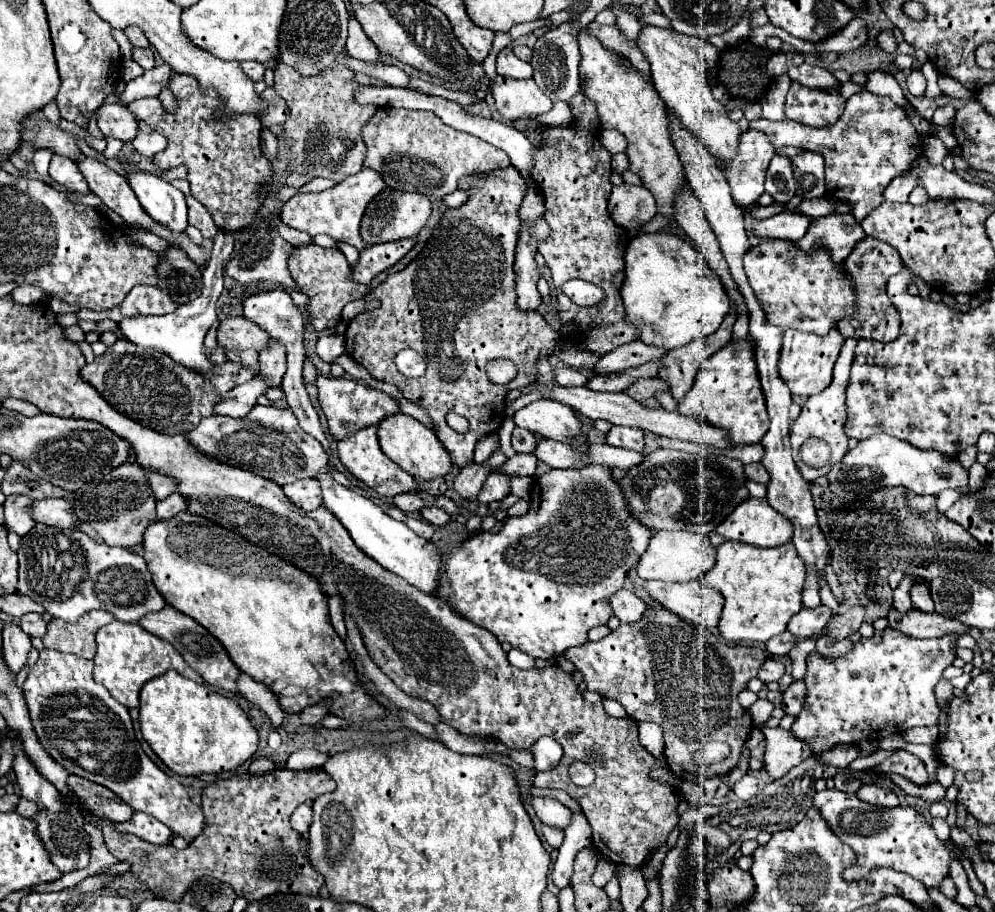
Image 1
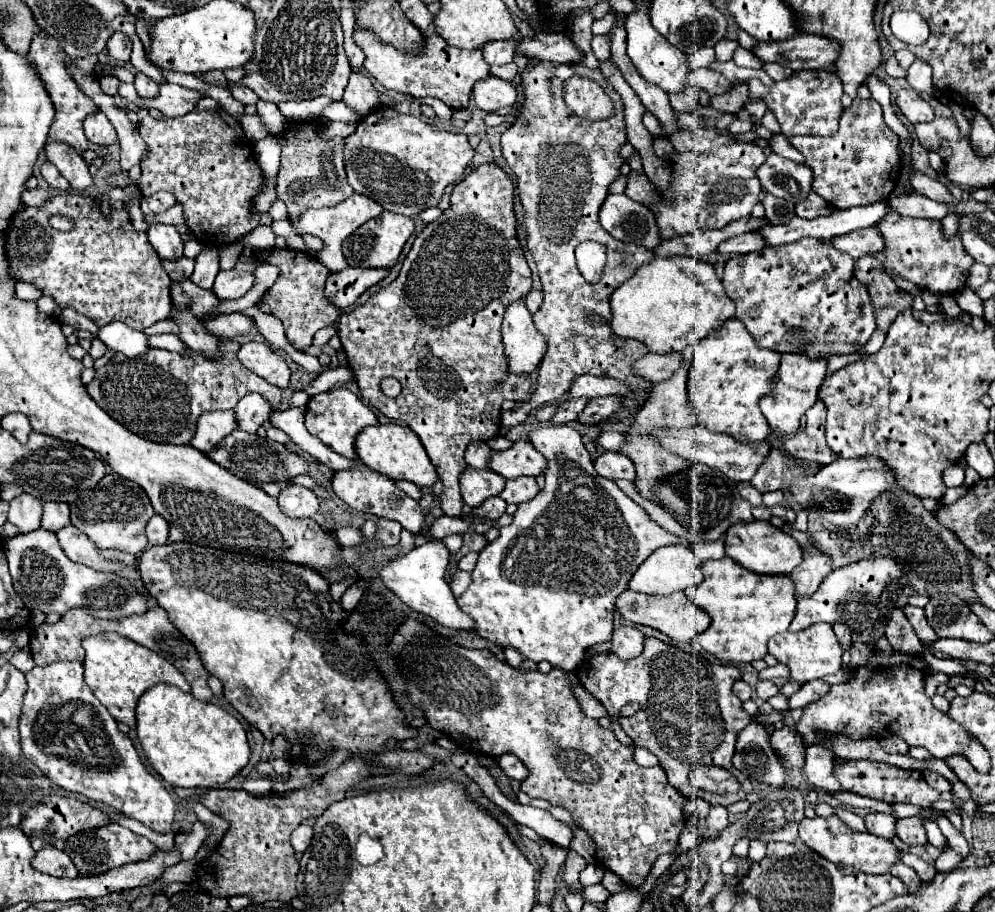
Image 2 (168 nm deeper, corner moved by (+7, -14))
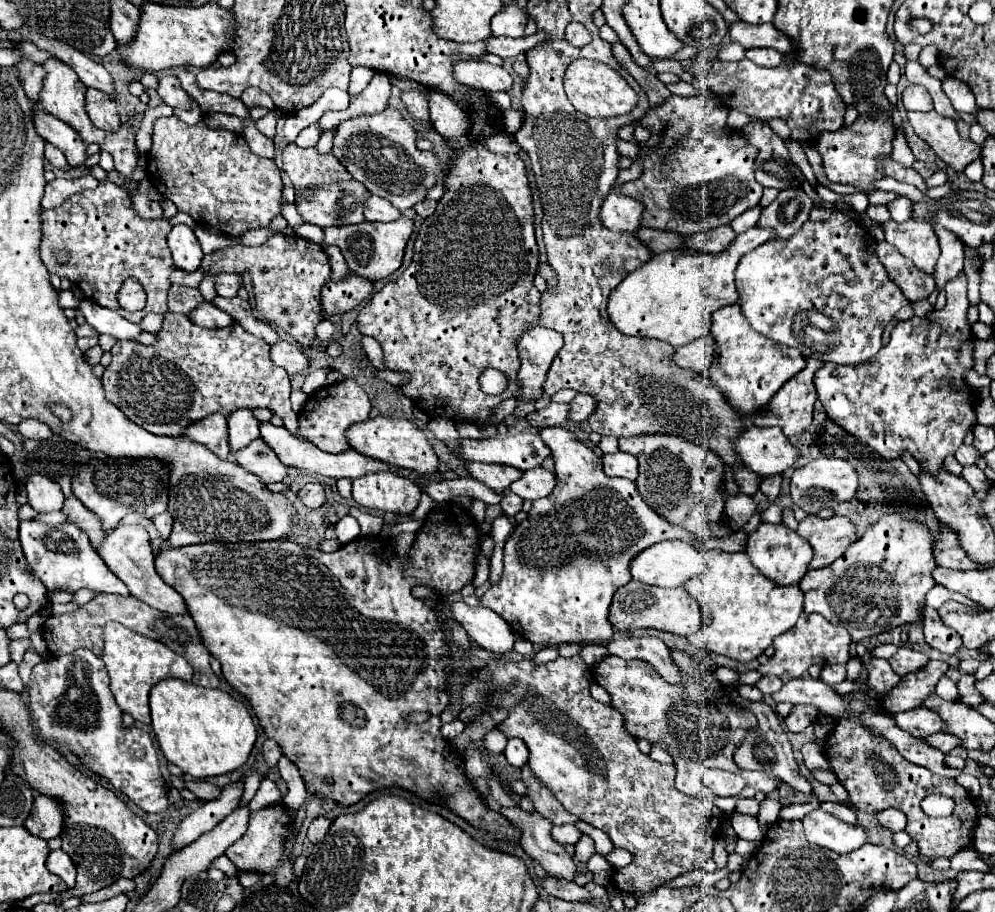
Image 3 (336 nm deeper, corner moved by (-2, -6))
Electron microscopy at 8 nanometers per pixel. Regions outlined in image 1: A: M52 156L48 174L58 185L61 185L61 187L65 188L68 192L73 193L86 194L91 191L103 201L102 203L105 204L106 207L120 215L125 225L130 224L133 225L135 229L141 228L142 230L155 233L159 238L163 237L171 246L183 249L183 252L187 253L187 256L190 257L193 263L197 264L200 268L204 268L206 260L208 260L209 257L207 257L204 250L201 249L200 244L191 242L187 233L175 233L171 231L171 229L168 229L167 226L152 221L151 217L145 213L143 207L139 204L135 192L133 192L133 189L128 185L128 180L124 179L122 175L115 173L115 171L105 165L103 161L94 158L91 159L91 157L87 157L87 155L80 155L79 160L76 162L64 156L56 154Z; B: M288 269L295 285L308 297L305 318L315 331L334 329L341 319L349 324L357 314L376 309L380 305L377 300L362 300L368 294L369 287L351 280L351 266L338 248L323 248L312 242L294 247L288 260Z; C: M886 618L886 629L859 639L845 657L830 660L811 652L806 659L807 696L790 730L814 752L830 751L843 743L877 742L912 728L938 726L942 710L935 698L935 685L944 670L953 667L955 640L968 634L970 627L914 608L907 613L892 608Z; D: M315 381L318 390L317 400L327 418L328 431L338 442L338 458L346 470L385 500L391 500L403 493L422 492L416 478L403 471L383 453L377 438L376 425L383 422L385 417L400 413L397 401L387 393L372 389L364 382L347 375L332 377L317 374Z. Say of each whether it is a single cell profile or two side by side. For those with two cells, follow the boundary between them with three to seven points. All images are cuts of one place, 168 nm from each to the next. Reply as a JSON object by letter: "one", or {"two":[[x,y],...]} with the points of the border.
{"A":{"two":[[76,161],[76,166],[90,190]]},"B":{"two":[[361,299],[358,298],[347,302],[340,312],[342,318]]},"C":{"two":[[888,626],[914,637],[939,637],[948,634],[957,636]]},"D":{"two":[[375,425],[367,425],[337,441]]}}

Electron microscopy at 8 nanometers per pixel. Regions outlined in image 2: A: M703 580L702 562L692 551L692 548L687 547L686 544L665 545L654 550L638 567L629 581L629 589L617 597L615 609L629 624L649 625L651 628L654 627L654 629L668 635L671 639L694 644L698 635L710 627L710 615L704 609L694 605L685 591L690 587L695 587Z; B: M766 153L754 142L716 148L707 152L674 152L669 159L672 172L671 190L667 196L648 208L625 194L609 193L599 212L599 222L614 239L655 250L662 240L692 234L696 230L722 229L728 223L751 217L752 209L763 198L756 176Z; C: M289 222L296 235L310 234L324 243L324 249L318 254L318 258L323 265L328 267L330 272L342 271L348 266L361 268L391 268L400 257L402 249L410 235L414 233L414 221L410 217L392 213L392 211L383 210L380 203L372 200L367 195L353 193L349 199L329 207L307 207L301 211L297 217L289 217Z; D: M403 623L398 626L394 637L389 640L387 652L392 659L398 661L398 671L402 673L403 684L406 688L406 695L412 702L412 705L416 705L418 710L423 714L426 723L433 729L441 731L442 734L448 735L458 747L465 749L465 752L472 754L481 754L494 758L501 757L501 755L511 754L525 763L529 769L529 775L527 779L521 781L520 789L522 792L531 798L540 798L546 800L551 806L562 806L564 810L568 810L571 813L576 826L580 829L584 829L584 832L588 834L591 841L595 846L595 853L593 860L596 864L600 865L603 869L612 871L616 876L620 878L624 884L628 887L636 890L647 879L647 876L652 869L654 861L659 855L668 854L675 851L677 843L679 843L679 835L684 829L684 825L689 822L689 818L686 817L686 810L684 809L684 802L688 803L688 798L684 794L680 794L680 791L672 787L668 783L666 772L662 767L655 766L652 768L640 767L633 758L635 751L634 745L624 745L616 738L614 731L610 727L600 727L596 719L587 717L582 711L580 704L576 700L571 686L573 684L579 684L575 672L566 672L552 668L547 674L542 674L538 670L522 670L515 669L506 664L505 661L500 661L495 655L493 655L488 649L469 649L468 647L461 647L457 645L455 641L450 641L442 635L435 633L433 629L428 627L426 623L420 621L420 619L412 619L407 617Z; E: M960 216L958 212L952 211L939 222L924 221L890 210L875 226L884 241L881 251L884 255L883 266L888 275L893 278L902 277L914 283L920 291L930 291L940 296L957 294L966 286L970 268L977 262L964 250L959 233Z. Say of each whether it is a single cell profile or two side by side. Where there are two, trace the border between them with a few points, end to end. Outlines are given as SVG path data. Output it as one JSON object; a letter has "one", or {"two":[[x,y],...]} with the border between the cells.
{"A":{"two":[[629,588],[647,594],[660,595],[676,591],[684,592]]},"B":{"two":[[650,207],[659,236],[662,239]]},"C":{"two":[[383,210],[363,222],[342,242],[341,251],[349,265]]},"D":"one","E":{"two":[[939,222],[943,232],[948,237],[958,232]]}}

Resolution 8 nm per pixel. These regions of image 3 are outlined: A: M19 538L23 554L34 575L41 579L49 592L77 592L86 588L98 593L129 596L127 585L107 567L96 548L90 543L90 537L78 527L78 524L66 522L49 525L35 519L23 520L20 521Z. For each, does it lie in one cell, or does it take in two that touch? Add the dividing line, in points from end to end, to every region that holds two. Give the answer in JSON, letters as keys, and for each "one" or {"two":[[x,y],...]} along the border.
{"A":"one"}

